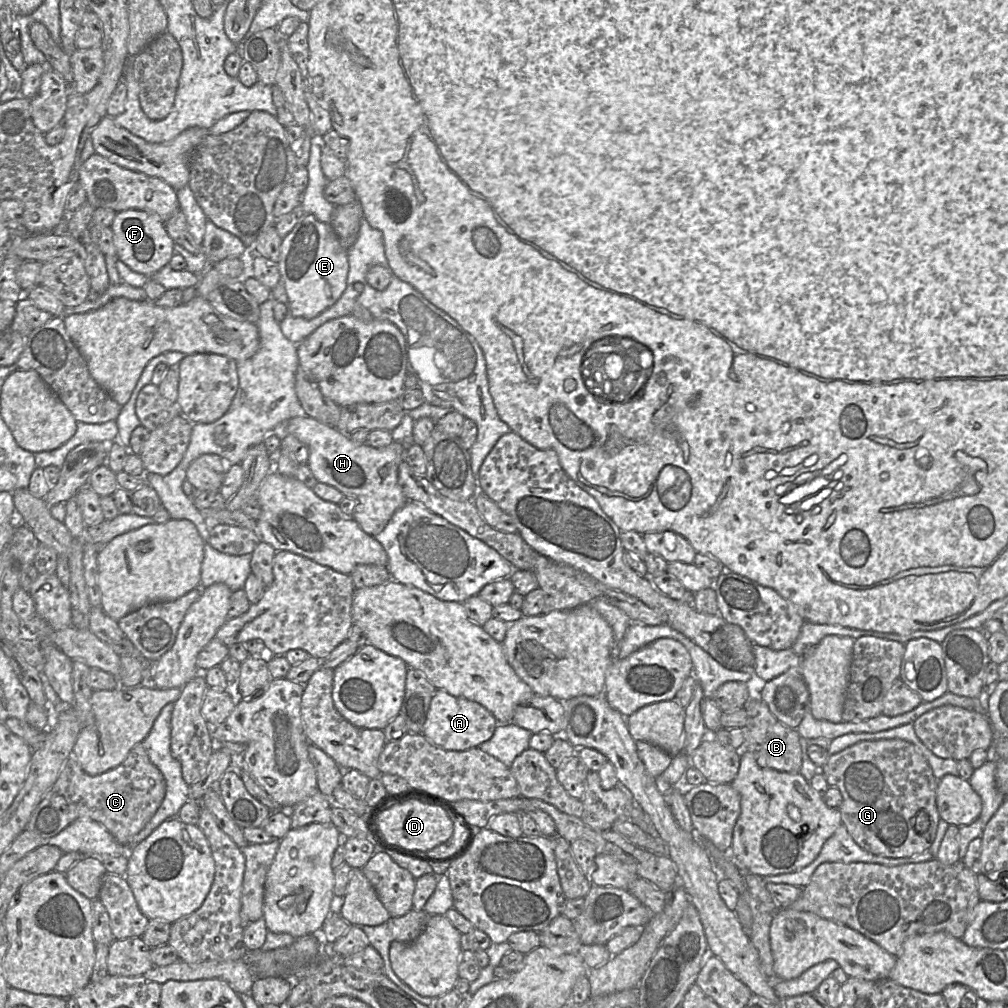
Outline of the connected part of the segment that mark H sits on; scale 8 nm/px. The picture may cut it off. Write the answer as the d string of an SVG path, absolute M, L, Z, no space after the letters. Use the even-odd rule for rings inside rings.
M309 416L292 418L279 431L294 435L308 447L307 465L319 483L333 486L345 497L355 501L351 517L367 534L373 537L379 534L394 513L408 501L398 483L398 469L405 459L406 451L402 444L393 441L381 448L356 444L349 435Z

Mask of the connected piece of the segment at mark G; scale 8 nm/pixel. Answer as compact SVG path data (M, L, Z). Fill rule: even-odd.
M901 739L861 741L845 750L830 755L827 763L819 768L830 787L839 789L842 803L838 810L842 824L852 839L867 852L887 858L916 856L929 851L937 833L940 815L936 805L938 780L921 752L910 742ZM920 810L930 816L930 827L925 833L918 833L914 820Z

